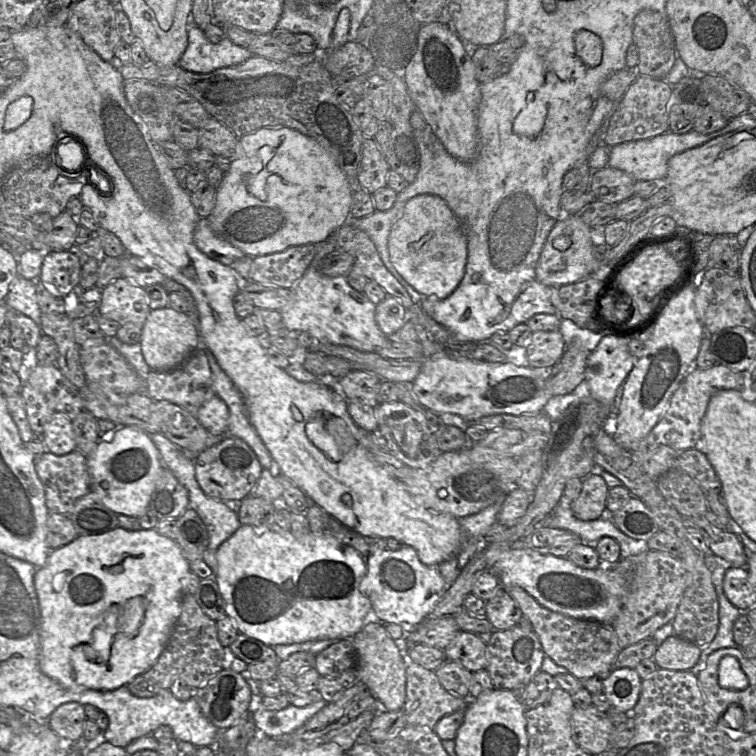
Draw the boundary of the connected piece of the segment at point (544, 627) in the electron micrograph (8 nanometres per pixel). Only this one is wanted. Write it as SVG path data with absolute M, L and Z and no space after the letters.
M518 586L505 588L516 601L532 624L546 656L557 665L566 668L579 680L591 678L599 673L612 670L617 656L622 651L618 636L611 624L565 616L541 606L530 594Z

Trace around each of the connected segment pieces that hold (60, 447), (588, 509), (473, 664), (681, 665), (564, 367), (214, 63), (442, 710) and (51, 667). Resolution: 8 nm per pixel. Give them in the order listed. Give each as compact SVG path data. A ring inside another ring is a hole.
M54 412L44 427L47 450L57 456L66 455L76 449L72 420L61 412Z
M591 475L583 480L579 497L571 503L573 515L582 521L592 521L601 518L606 509L608 486L601 476Z
M458 632L443 650L448 661L458 663L472 673L487 668L486 645L474 633Z
M673 635L658 646L653 659L658 668L690 671L698 662L701 650L700 646Z
M577 338L567 343L562 357L552 366L550 376L545 381L552 397L571 393L585 380L586 360L590 353Z
M197 26L188 29L188 45L178 65L195 73L210 73L219 68L235 66L252 56L248 48L236 45L228 37L213 44Z
M409 662L406 668L404 713L407 725L434 729L444 716L465 710L470 699L455 696L444 689L435 671Z
M116 527L99 535L78 535L73 541L56 550L51 550L45 565L37 568L34 587L38 599L40 625L39 666L41 671L63 687L75 692L84 690L114 690L128 685L136 676L148 671L158 660L168 644L174 627L182 612L182 599L187 593L187 578L191 572L178 544L159 534L155 529L128 531Z

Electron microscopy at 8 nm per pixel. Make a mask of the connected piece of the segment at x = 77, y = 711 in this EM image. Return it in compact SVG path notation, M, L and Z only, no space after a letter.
M78 702L60 705L50 716L48 725L60 737L73 743L81 739L87 716Z

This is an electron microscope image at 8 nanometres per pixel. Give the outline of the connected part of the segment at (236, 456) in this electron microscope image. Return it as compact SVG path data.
M226 436L220 443L201 452L193 461L195 478L202 491L225 502L239 502L256 486L262 467L251 448L241 439Z

